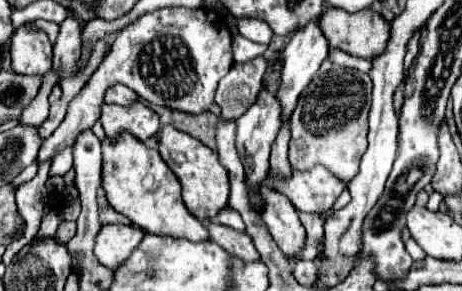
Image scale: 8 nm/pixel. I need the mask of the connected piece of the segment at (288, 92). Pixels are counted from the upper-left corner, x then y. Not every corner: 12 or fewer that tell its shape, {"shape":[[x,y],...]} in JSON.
{"shape":[[318,17],[284,49],[282,121],[318,73],[330,45]]}

